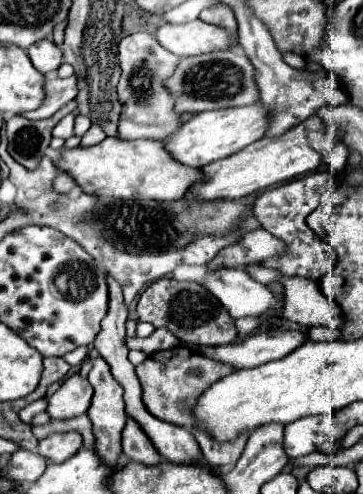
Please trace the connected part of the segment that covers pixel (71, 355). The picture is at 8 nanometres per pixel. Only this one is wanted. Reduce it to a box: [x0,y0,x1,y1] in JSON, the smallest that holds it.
[64,346,88,367]

